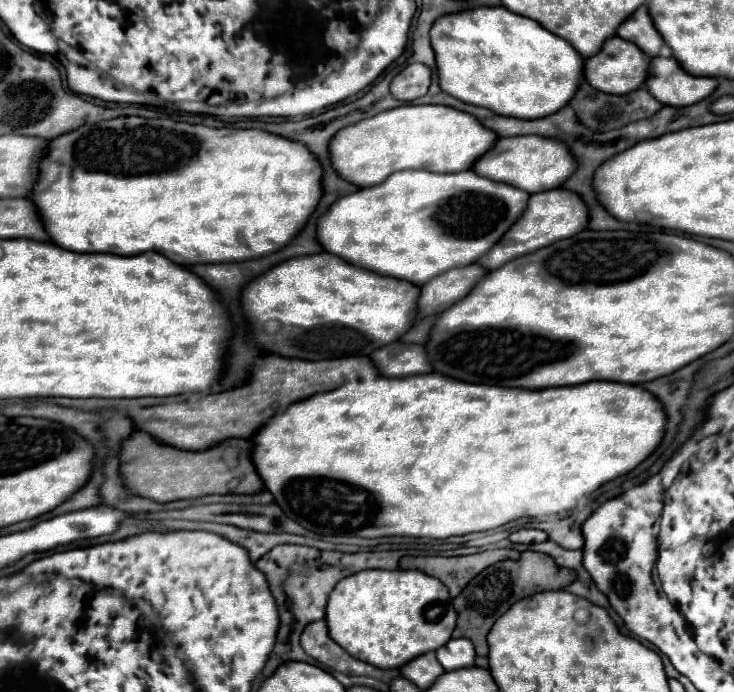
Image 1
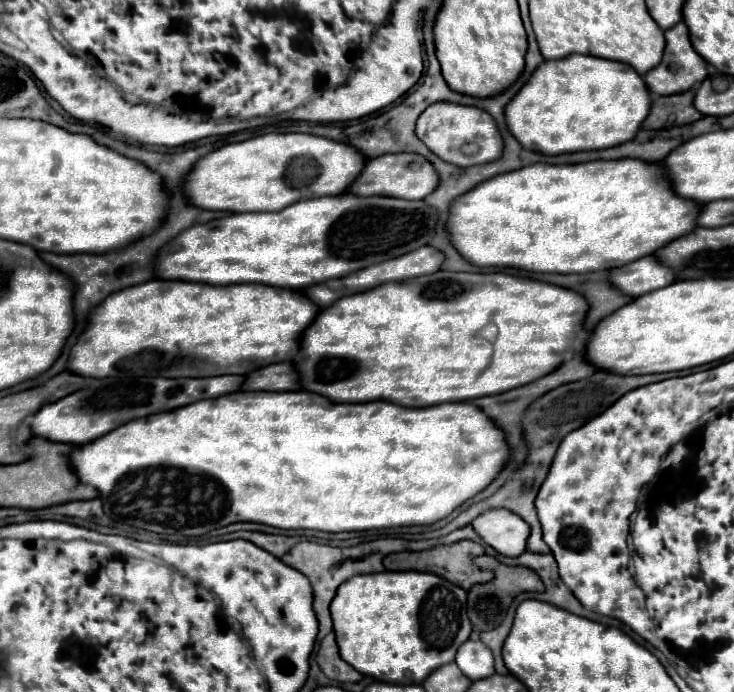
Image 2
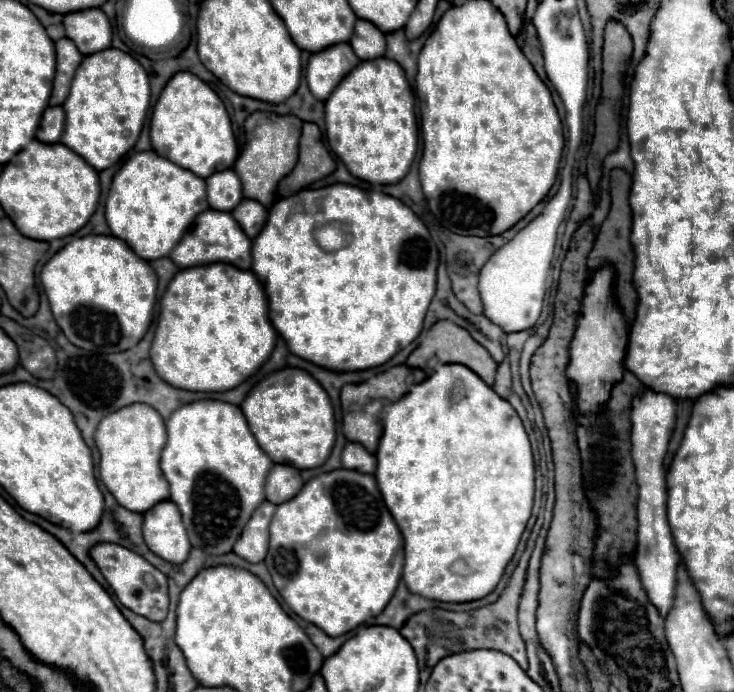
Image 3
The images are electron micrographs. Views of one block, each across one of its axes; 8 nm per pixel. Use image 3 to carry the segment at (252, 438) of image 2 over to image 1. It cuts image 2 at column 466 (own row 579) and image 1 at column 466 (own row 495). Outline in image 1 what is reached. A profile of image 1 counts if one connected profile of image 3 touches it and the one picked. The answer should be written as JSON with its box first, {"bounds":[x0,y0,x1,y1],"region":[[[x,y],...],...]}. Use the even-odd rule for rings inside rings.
{"bounds":[254,372,666,538],"region":[[[430,372],[424,376],[406,378],[376,378],[346,382],[344,386],[306,398],[288,406],[282,414],[274,416],[262,430],[254,436],[254,466],[264,478],[264,486],[274,494],[276,504],[306,530],[316,534],[338,534],[338,536],[360,536],[360,538],[382,538],[382,536],[430,536],[448,538],[462,536],[470,532],[498,528],[510,520],[524,516],[550,516],[572,510],[582,498],[598,490],[606,482],[632,472],[642,464],[662,442],[666,432],[666,412],[662,402],[642,386],[620,384],[608,380],[594,380],[578,386],[564,388],[506,388],[506,386],[484,386],[468,384],[462,380],[448,378],[440,372]]]}

